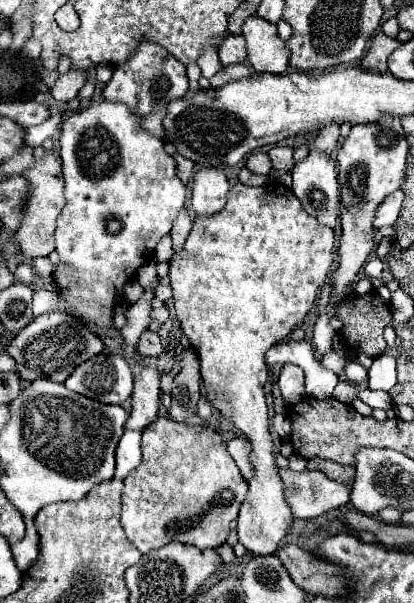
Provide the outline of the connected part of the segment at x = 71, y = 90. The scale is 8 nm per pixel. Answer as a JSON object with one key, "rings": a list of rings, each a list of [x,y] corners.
{"rings":[[[69,70],[57,78],[55,86],[51,88],[51,96],[59,102],[69,102],[71,98],[77,96],[77,92],[83,88],[85,82],[87,82],[85,70]]]}

